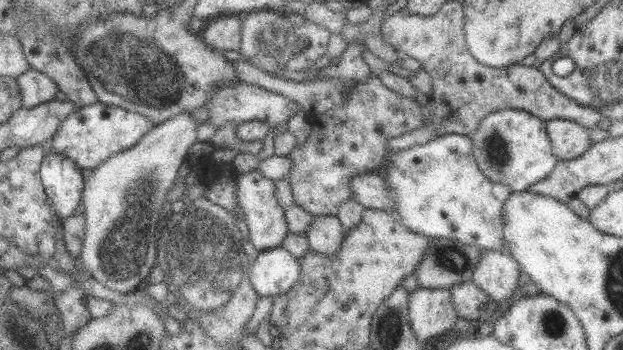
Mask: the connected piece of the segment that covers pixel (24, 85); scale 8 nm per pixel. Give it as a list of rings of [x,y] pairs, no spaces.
[[[31,68],[16,77],[16,80],[21,93],[21,107],[25,109],[54,100],[59,90],[48,76]]]

